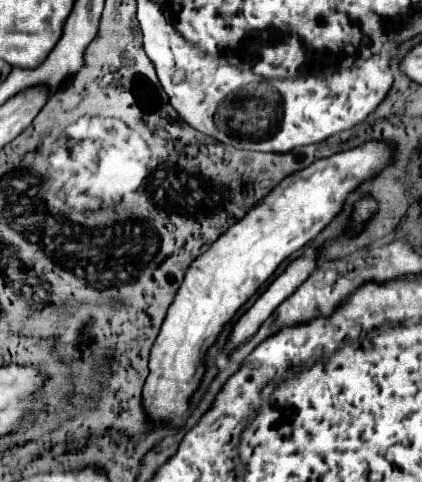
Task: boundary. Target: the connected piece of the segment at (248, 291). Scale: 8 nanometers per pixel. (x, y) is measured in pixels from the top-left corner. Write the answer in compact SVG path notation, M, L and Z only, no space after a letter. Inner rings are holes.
M371 139L365 145L319 159L291 173L189 265L151 347L151 373L143 397L145 411L153 421L169 419L187 407L187 399L203 375L201 355L215 343L223 325L273 275L283 259L305 247L341 213L351 191L393 165L395 151L395 145L389 141Z

